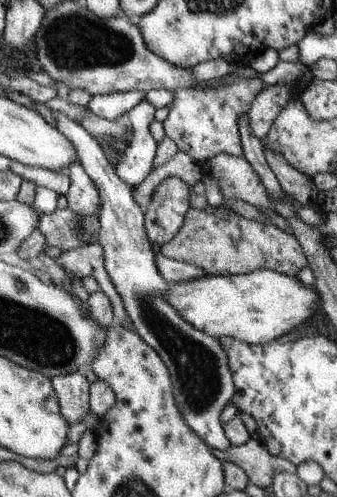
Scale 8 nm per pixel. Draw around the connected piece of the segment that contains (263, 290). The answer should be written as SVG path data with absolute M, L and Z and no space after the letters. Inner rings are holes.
M264 269L245 275L210 275L193 281L169 284L169 294L165 297L192 326L215 339L232 337L251 345L267 345L276 338L291 332L298 324L310 320L320 304L316 288L306 287L296 276Z

